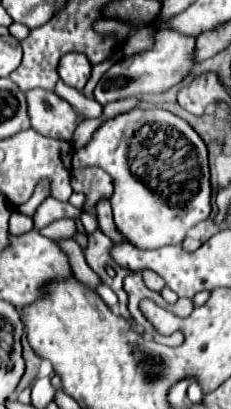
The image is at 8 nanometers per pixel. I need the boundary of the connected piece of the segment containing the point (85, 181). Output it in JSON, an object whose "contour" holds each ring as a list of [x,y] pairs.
{"contour":[[[76,169],[72,171],[72,189],[86,195],[84,211],[96,215],[96,203],[100,199],[110,199],[114,191],[112,177],[102,169]]]}

